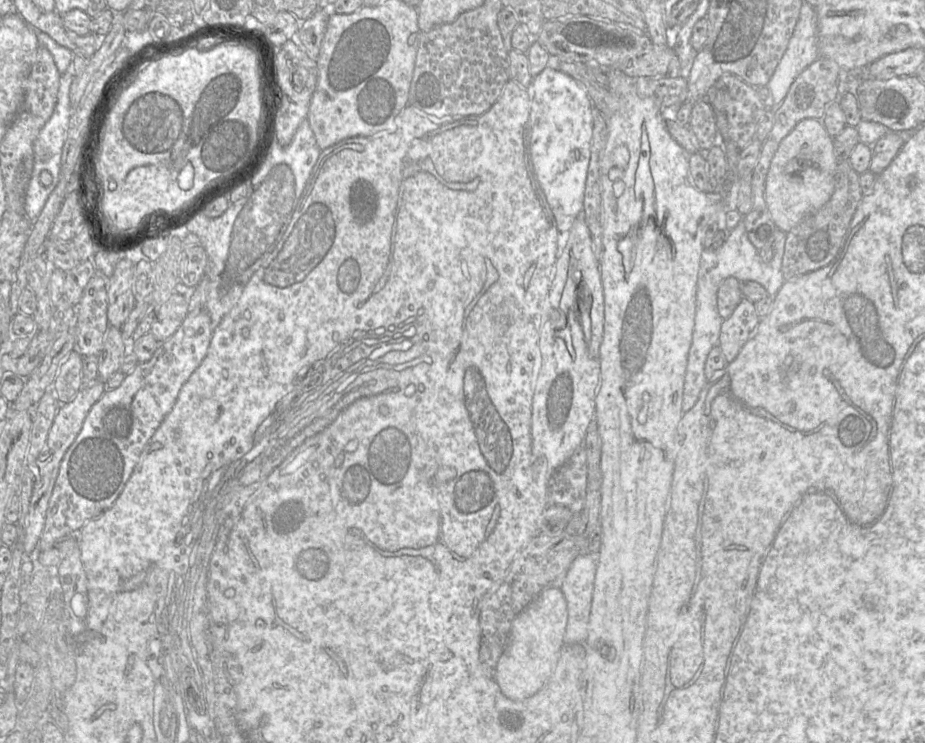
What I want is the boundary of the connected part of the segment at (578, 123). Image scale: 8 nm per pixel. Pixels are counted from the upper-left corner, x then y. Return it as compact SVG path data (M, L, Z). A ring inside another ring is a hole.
M548 66L533 77L527 93L530 101L528 144L532 170L558 232L566 235L583 213L595 108L575 79Z

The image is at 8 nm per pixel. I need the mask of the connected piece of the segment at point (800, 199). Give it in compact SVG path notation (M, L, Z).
M803 119L780 142L765 183L766 204L779 230L788 233L829 201L836 185L837 166L833 138L821 120Z

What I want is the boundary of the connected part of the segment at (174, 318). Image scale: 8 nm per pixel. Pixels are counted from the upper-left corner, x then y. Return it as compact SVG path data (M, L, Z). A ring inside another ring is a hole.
M174 292L167 301L157 307L156 319L150 332L159 341L169 339L181 326L189 312L189 297Z

